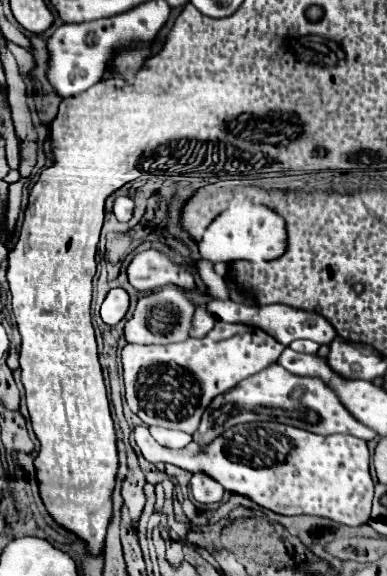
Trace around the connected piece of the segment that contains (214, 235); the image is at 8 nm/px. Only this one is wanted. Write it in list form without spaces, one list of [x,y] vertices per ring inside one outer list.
[[[266,193],[260,199],[260,203],[232,201],[226,209],[222,207],[222,211],[214,211],[217,214],[214,216],[212,225],[208,227],[208,231],[204,231],[204,239],[200,243],[200,255],[214,263],[218,263],[218,261],[230,263],[235,260],[257,263],[280,257],[286,251],[286,247],[284,247],[286,227],[284,227],[284,219],[280,215],[276,215],[272,209],[262,205],[262,201],[268,195],[272,195],[272,193]]]

